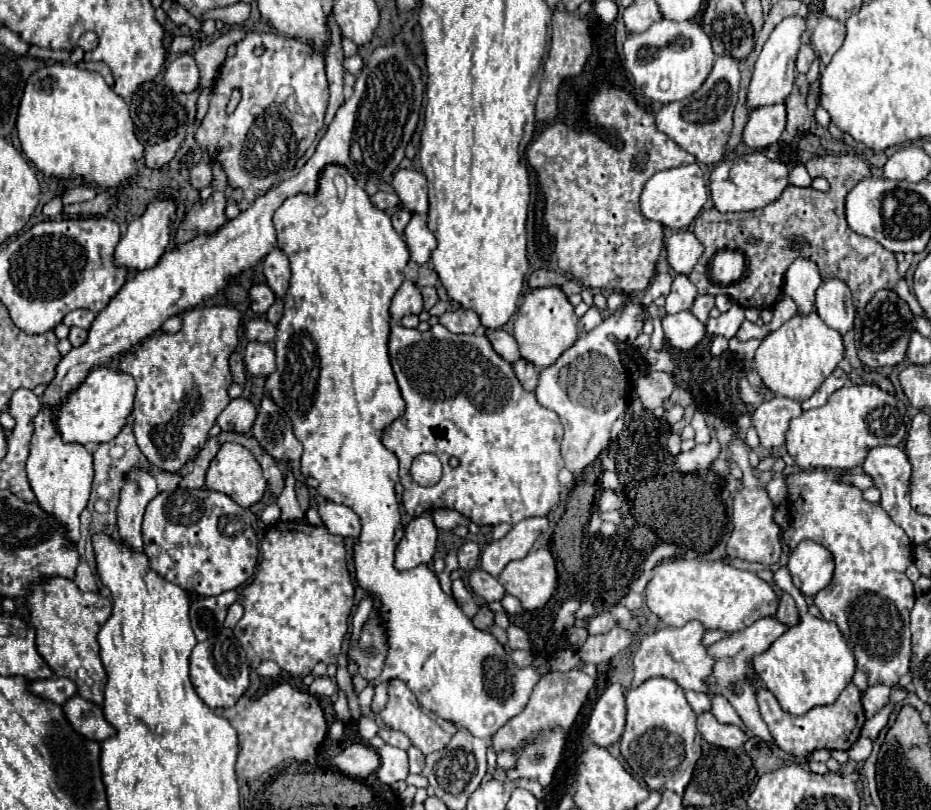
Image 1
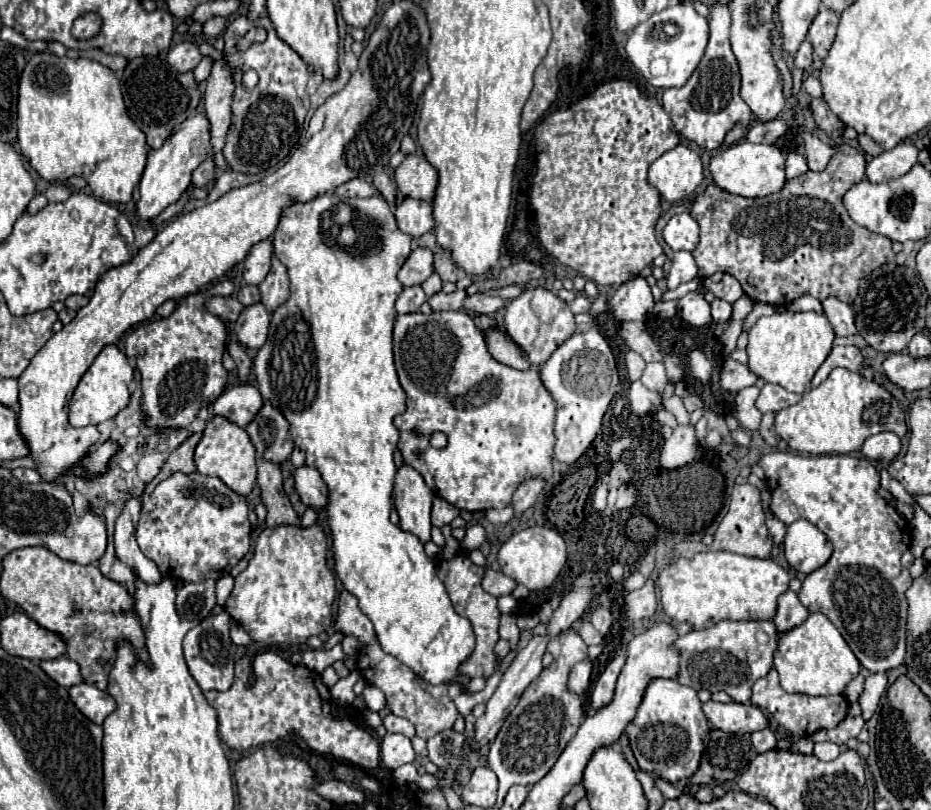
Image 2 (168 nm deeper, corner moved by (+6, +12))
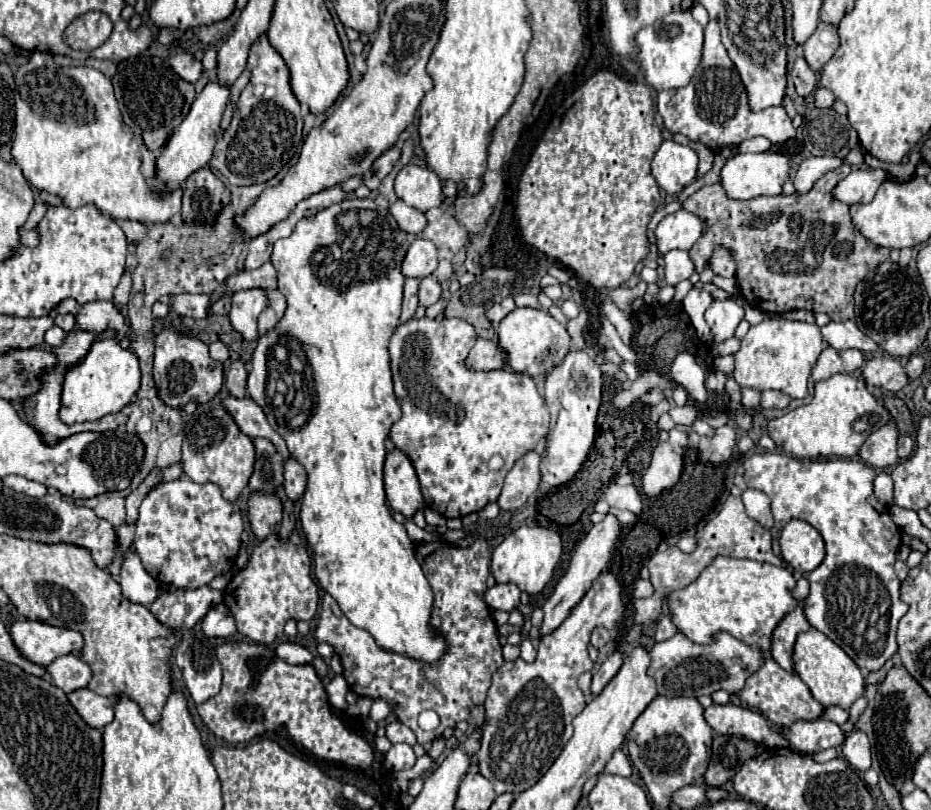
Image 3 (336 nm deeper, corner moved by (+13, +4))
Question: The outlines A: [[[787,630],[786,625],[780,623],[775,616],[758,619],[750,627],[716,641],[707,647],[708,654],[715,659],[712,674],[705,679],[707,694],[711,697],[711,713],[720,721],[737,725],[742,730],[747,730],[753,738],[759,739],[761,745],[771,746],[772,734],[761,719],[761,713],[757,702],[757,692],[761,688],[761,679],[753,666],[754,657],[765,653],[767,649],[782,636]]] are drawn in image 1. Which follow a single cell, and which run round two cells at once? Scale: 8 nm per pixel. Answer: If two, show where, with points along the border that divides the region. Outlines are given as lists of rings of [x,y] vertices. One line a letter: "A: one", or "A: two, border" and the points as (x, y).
A: two, border (711, 698), (716, 695), (723, 696), (741, 718), (746, 729)

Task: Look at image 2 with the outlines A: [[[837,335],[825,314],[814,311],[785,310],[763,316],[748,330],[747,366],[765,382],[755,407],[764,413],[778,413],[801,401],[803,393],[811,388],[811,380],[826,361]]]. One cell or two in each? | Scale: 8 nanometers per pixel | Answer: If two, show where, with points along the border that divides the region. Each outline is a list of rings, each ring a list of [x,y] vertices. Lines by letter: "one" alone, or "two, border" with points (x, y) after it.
A: two, border (765, 382), (774, 382), (791, 392), (797, 392), (802, 395)

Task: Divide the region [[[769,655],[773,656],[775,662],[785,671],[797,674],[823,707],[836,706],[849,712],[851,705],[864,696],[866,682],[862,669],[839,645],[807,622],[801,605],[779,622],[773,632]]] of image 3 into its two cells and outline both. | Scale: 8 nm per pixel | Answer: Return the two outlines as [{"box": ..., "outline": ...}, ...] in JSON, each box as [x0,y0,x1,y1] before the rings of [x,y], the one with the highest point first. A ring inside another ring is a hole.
[{"box":[770,605,811,674],"outline":[[[798,605],[794,611],[786,615],[776,627],[772,637],[770,656],[773,656],[785,671],[795,674],[793,653],[796,639],[800,633],[806,633],[811,624],[805,618],[804,609]]]},{"box":[793,626,866,712],"outline":[[[813,626],[806,633],[798,635],[793,661],[795,674],[807,684],[811,694],[823,707],[836,706],[849,712],[851,705],[864,696],[866,682],[863,679],[862,669],[839,645]]]}]

